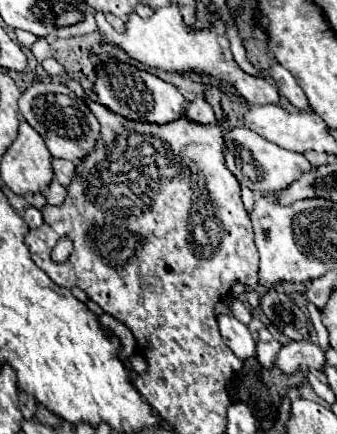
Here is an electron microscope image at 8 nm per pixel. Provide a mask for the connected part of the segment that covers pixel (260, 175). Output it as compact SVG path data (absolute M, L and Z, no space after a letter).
M247 127L229 129L223 139L225 139L223 155L225 155L227 169L237 177L239 185L249 187L251 191L277 193L277 191L281 191L281 187L287 187L289 183L293 183L293 179L299 179L301 173L311 171L309 161L301 153L287 151L287 149L263 139L261 135L253 133Z

